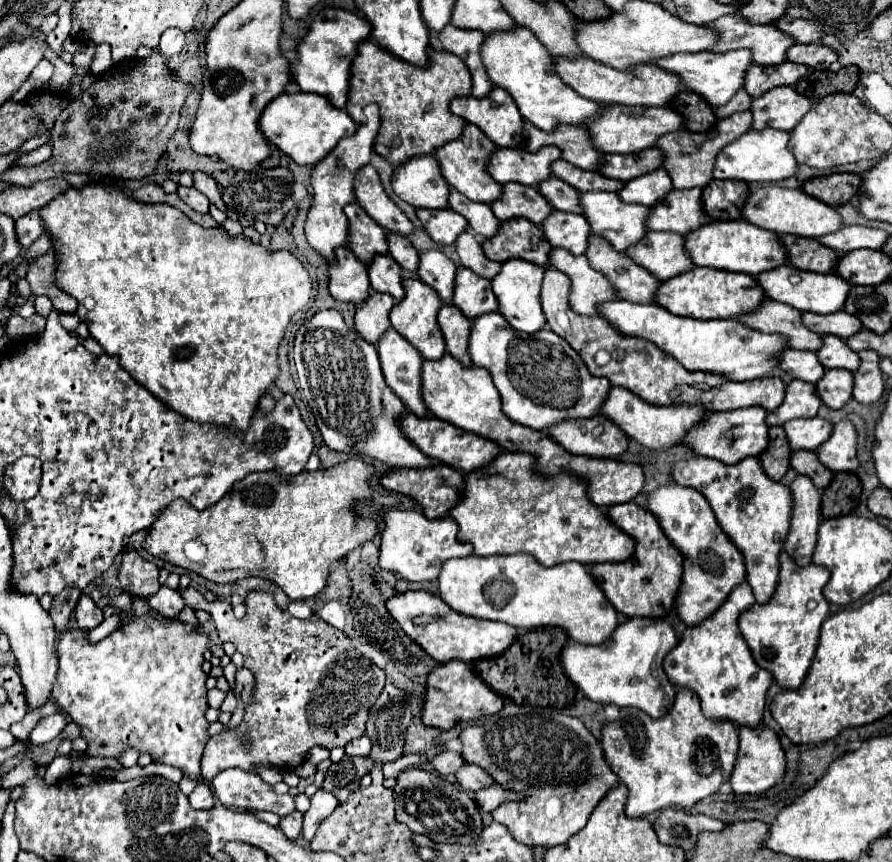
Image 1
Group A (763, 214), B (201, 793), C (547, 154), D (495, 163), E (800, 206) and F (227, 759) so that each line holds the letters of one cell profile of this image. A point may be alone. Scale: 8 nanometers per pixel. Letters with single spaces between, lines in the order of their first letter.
A E
B
C D
F

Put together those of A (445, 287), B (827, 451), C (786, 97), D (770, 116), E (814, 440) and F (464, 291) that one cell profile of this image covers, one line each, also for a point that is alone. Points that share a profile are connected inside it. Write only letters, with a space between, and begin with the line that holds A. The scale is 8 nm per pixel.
A
B
C D
E
F

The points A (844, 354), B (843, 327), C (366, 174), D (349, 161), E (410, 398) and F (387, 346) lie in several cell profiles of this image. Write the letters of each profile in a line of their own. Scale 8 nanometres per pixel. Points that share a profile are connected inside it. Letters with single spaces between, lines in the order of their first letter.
A
B
C
D
E F

